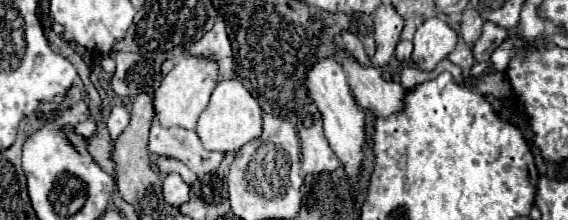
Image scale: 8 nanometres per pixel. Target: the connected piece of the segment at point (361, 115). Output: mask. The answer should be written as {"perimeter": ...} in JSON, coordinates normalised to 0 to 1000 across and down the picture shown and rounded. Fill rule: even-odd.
{"perimeter":[[[562,273],[548,309],[548,336],[540,345],[540,400],[544,400],[548,455],[558,473],[569,527],[572,618],[583,682],[604,745],[607,791],[614,809],[632,809],[636,736],[639,736],[639,664],[643,664],[643,500],[621,445],[621,418],[614,400],[604,309],[590,273]]]}

